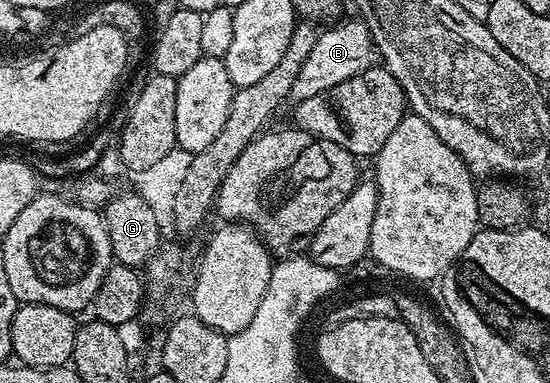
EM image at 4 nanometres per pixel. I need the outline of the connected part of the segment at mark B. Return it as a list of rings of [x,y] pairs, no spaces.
[[[360,18],[335,23],[321,29],[316,38],[316,46],[312,46],[304,66],[300,66],[300,74],[296,74],[296,82],[292,82],[289,103],[291,105],[304,102],[304,98],[316,98],[324,94],[324,90],[333,90],[340,82],[348,82],[356,74],[371,67],[370,55],[375,55],[374,40],[370,37],[368,26]]]

